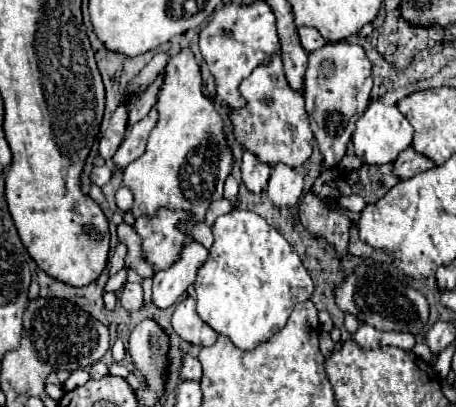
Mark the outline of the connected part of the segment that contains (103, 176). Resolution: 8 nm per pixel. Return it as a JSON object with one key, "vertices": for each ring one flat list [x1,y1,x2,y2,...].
{"vertices":[[95,166,93,172,91,172,91,180,93,180,95,186,103,188,111,180,111,174,113,174,111,166]]}

